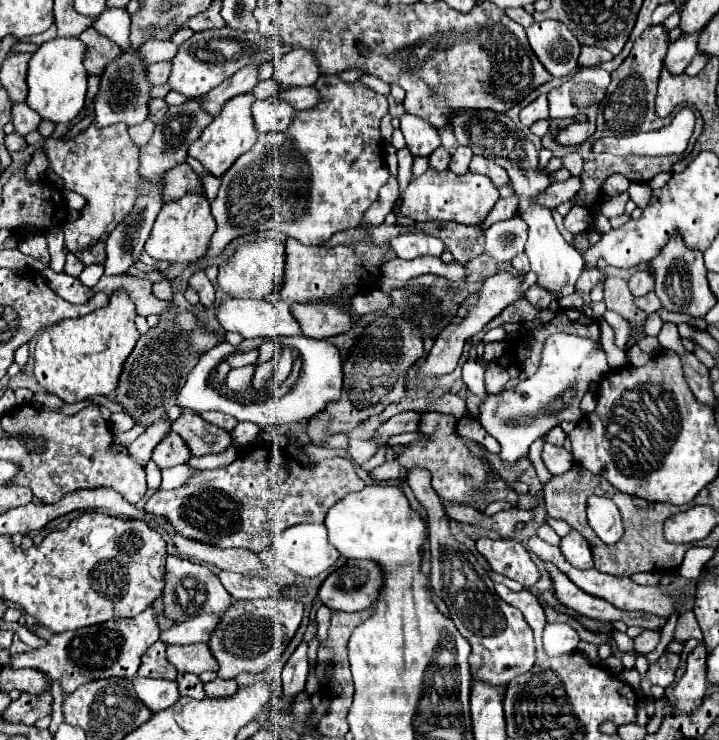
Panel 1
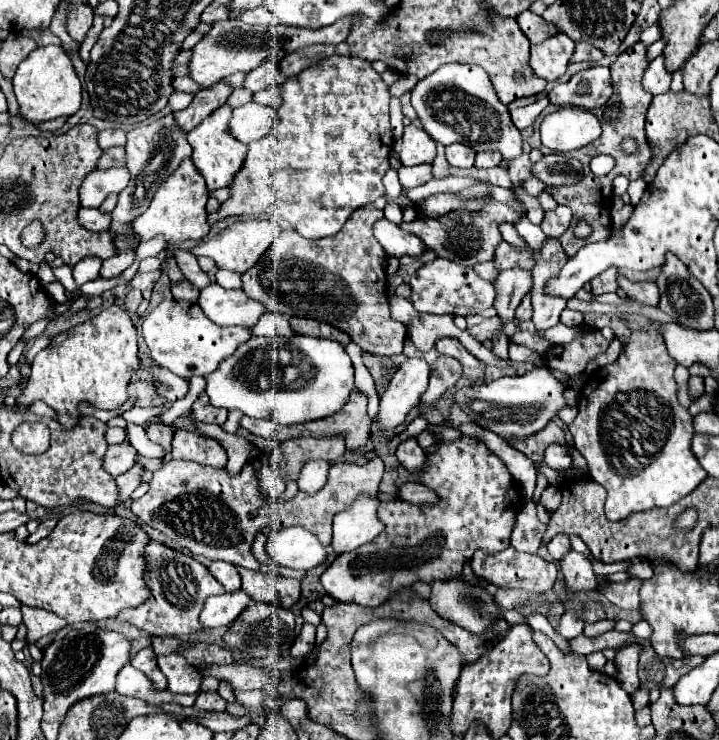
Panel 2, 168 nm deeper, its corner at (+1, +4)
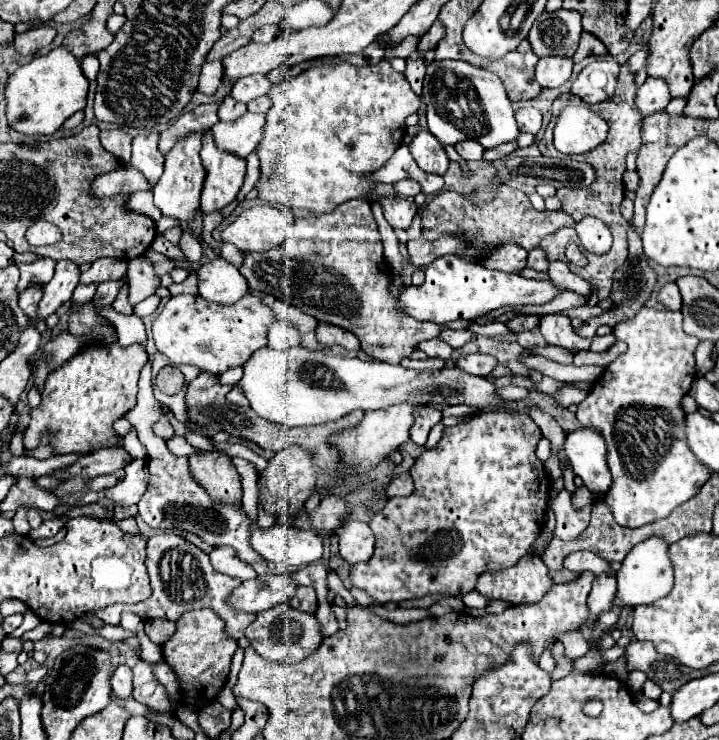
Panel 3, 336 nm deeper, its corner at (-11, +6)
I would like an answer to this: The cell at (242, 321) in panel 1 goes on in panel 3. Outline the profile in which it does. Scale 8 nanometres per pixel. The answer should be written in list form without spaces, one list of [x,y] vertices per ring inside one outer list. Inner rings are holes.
[[[224,257],[202,263],[194,271],[198,277],[198,295],[206,301],[232,305],[232,301],[238,301],[248,291],[244,277]]]

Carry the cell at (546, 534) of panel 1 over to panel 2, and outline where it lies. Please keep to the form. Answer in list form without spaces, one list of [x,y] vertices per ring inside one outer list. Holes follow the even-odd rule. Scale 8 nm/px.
[[[562,533],[556,535],[556,537],[552,537],[552,541],[548,543],[548,551],[550,551],[552,559],[560,561],[560,559],[564,557],[564,553],[570,551],[570,541],[568,541],[568,537],[562,535]]]

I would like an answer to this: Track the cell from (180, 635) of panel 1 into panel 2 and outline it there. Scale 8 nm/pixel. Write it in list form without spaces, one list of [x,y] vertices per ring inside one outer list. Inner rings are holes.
[[[242,589],[234,593],[224,593],[220,597],[208,597],[208,603],[200,613],[200,623],[204,629],[230,625],[248,605],[250,597]]]

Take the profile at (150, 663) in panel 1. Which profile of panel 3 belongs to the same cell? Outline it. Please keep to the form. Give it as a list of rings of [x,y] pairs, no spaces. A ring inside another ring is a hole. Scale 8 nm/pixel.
[[[140,659],[132,671],[134,671],[132,697],[138,703],[144,703],[150,709],[150,713],[168,713],[170,701],[168,701],[166,689],[154,679],[152,665],[148,661]]]

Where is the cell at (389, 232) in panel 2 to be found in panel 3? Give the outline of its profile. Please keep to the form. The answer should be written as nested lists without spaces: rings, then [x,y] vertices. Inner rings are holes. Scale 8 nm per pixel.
[[[386,195],[386,197],[378,197],[376,199],[384,211],[384,217],[388,219],[388,223],[392,227],[400,227],[400,229],[406,229],[416,211],[418,211],[418,205],[416,201],[412,199],[402,199],[402,197],[396,197],[396,195]]]

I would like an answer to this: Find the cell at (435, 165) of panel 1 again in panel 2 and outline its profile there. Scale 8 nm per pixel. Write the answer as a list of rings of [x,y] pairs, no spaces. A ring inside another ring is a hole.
[[[422,163],[422,165],[416,165],[416,167],[400,167],[398,169],[398,177],[400,177],[400,183],[402,187],[410,189],[410,187],[418,187],[418,185],[424,185],[432,179],[432,163]]]

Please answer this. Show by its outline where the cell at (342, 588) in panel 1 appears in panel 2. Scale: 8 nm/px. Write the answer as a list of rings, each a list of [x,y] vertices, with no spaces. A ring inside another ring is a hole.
[[[470,437],[442,443],[436,451],[428,455],[428,469],[424,469],[424,473],[420,475],[420,481],[428,485],[430,489],[434,489],[438,497],[442,499],[442,503],[436,507],[412,505],[406,501],[380,503],[378,517],[386,525],[386,529],[378,535],[378,539],[372,543],[366,543],[364,547],[352,553],[338,555],[334,563],[322,573],[320,583],[330,597],[342,603],[378,607],[378,603],[384,603],[388,595],[394,595],[402,587],[414,585],[416,581],[432,583],[434,579],[440,579],[440,577],[444,579],[444,575],[460,573],[464,563],[472,559],[476,549],[496,553],[510,545],[510,533],[516,521],[516,513],[520,505],[524,503],[524,495],[518,483],[514,483],[514,479],[510,477],[506,465],[492,451],[488,451],[484,443]]]

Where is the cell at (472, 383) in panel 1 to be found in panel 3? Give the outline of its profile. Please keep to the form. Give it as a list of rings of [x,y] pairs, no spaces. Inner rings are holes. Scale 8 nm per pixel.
[[[442,329],[442,333],[438,335],[438,339],[446,341],[450,347],[458,349],[462,347],[466,341],[470,341],[474,335],[468,331],[468,329],[462,329],[462,331],[456,331],[456,329]]]

